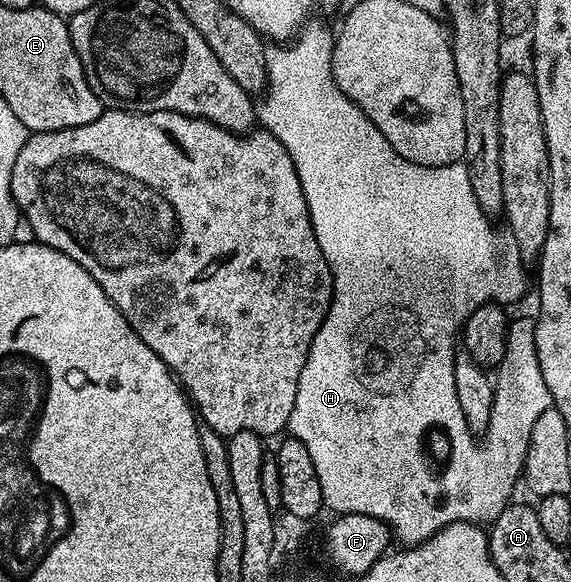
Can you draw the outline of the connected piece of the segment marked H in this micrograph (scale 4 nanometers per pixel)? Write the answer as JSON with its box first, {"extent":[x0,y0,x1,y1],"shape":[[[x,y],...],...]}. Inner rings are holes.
{"extent":[257,17,553,548],"shape":[[[312,17],[306,23],[301,37],[294,43],[294,46],[296,45],[295,50],[287,50],[291,48],[284,48],[279,44],[271,44],[266,47],[266,97],[262,99],[262,101],[264,100],[263,103],[261,101],[258,103],[257,118],[262,129],[269,131],[273,136],[277,136],[277,140],[281,140],[281,144],[285,144],[285,152],[289,152],[289,156],[293,156],[293,164],[297,168],[297,176],[301,176],[301,188],[305,192],[305,200],[309,204],[309,216],[313,220],[313,232],[317,236],[317,244],[321,244],[321,252],[325,256],[325,260],[331,258],[329,268],[335,266],[335,272],[332,274],[333,292],[343,290],[343,282],[339,282],[339,278],[343,278],[343,274],[347,274],[347,294],[355,294],[355,326],[351,326],[351,314],[343,314],[343,310],[339,310],[339,302],[333,302],[335,303],[335,310],[329,308],[317,336],[313,336],[309,356],[305,360],[305,368],[301,368],[301,376],[297,380],[297,400],[293,404],[293,412],[287,421],[287,430],[290,437],[301,440],[301,444],[305,444],[305,448],[309,451],[309,456],[313,460],[313,468],[317,468],[317,480],[321,480],[321,496],[323,497],[324,507],[328,511],[330,509],[335,510],[331,512],[336,515],[364,514],[365,516],[373,516],[378,522],[384,522],[385,525],[390,526],[392,535],[398,541],[400,538],[403,541],[400,543],[404,547],[410,548],[418,546],[426,538],[432,538],[438,530],[445,528],[451,522],[490,523],[509,505],[512,501],[511,493],[515,490],[515,481],[517,483],[520,481],[523,472],[523,461],[531,443],[533,424],[537,424],[537,416],[541,416],[541,412],[552,409],[553,403],[549,388],[545,388],[545,376],[541,376],[541,364],[537,364],[536,319],[534,317],[519,318],[516,322],[514,319],[509,326],[509,349],[507,355],[503,358],[501,367],[501,373],[503,373],[501,408],[496,409],[493,414],[495,443],[492,444],[491,450],[482,450],[475,443],[478,442],[476,435],[472,434],[471,429],[467,427],[465,414],[461,412],[461,404],[457,401],[457,384],[453,384],[453,364],[457,353],[456,347],[447,350],[447,346],[439,346],[439,338],[447,338],[447,334],[451,334],[458,339],[467,318],[474,312],[476,307],[471,304],[471,278],[475,278],[475,274],[471,274],[471,270],[469,270],[467,276],[455,276],[455,274],[439,276],[437,274],[437,276],[431,278],[427,270],[419,274],[419,266],[417,266],[419,262],[415,260],[415,250],[413,250],[415,248],[413,240],[415,238],[425,238],[425,234],[427,234],[427,238],[429,238],[429,234],[431,234],[431,238],[451,238],[443,230],[435,230],[437,226],[441,228],[441,224],[423,224],[423,222],[472,222],[469,226],[467,224],[461,226],[461,230],[465,228],[463,238],[473,238],[474,235],[481,232],[480,226],[475,224],[475,218],[471,218],[471,202],[477,202],[477,196],[471,198],[473,184],[467,186],[469,172],[466,165],[463,164],[454,166],[413,164],[409,160],[405,160],[405,156],[401,156],[395,151],[393,144],[389,144],[389,140],[385,140],[385,136],[381,136],[377,124],[373,124],[373,120],[369,120],[369,116],[365,116],[365,112],[361,112],[361,108],[357,103],[349,100],[345,96],[345,92],[341,92],[341,88],[337,88],[337,80],[333,76],[333,52],[335,51],[336,35],[333,30],[330,30],[322,22],[324,19],[318,17]],[[294,78],[295,98],[279,98],[286,92],[287,82],[293,81]],[[359,326],[379,326],[379,330],[387,330],[387,334],[399,334],[399,330],[403,330],[403,334],[431,334],[431,338],[435,338],[435,346],[407,346],[407,342],[403,342],[403,338],[399,338],[399,342],[383,342],[383,334],[379,334],[379,338],[371,338],[371,330],[359,330]],[[431,429],[440,430],[443,433],[444,440],[447,441],[447,463],[440,470],[431,463],[430,456],[423,451],[423,437]],[[475,498],[483,498],[483,510],[475,510]]]}

